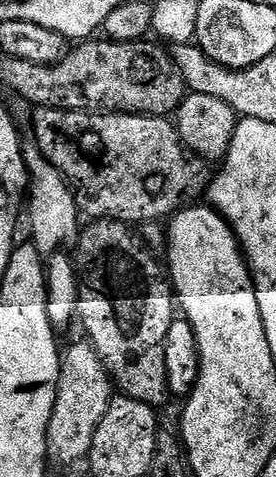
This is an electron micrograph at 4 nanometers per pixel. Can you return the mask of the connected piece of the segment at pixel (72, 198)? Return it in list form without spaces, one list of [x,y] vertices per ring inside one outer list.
[[[33,139],[22,142],[23,162],[27,168],[29,178],[29,209],[31,205],[31,237],[34,247],[44,259],[50,259],[56,253],[66,250],[66,245],[74,246],[81,232],[79,217],[81,210],[77,204],[76,194],[72,186],[68,185],[61,171],[45,159],[39,150],[39,144]]]

